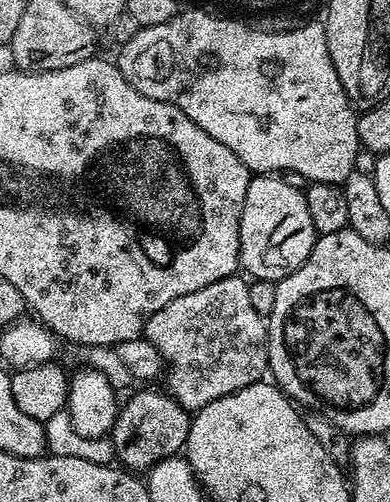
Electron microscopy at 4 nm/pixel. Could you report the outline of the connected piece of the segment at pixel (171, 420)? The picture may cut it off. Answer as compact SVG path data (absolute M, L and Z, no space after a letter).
M141 387L126 401L124 398L111 430L114 458L130 471L148 471L163 459L178 456L189 434L190 410L183 408L168 392L156 393L149 388L153 387Z

